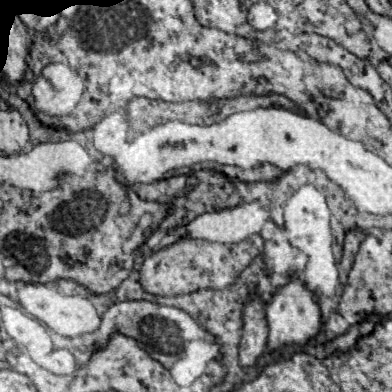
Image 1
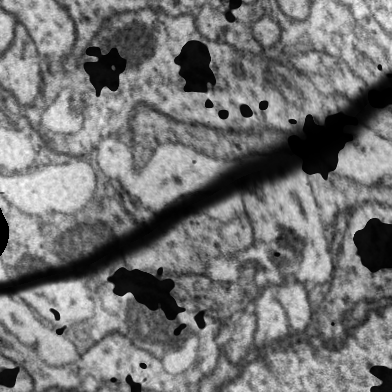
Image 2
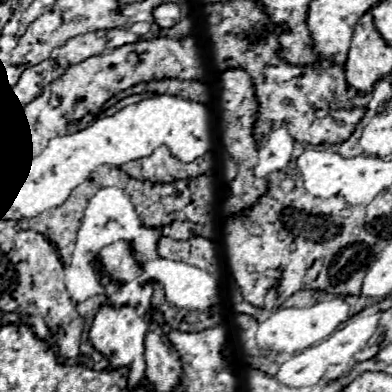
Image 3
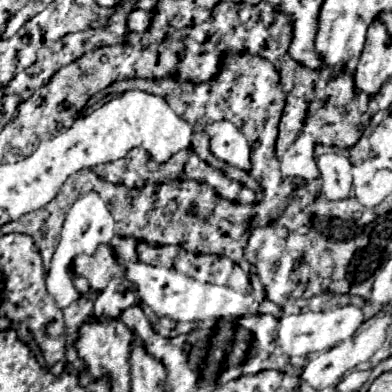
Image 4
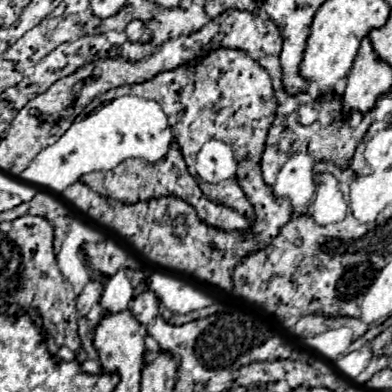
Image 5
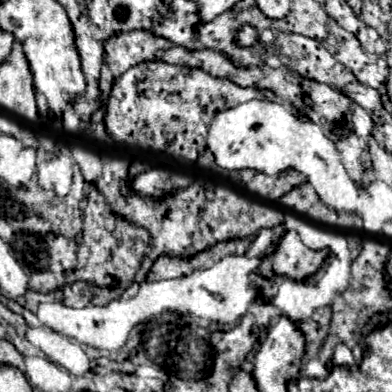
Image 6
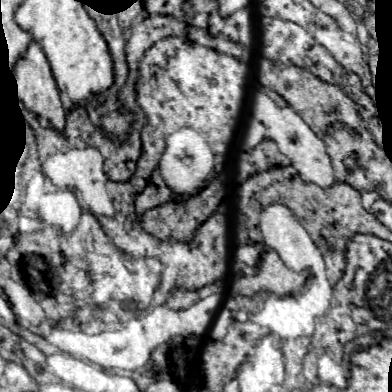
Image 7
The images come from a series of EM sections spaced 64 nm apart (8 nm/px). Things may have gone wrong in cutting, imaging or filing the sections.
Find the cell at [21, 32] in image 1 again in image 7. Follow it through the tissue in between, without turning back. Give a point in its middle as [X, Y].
[34, 86]

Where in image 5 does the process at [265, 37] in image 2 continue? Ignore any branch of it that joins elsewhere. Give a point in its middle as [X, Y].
[135, 31]

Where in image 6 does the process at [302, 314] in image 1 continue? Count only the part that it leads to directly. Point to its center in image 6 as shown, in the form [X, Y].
[277, 363]

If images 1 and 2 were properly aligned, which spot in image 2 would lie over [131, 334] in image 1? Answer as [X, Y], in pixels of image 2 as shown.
[121, 315]

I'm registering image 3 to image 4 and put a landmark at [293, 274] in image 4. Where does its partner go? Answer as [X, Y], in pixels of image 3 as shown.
[272, 277]

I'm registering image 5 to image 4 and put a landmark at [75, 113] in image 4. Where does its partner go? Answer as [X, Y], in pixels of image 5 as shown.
[69, 122]

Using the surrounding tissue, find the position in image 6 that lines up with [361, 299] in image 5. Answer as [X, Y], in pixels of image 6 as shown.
[25, 267]

